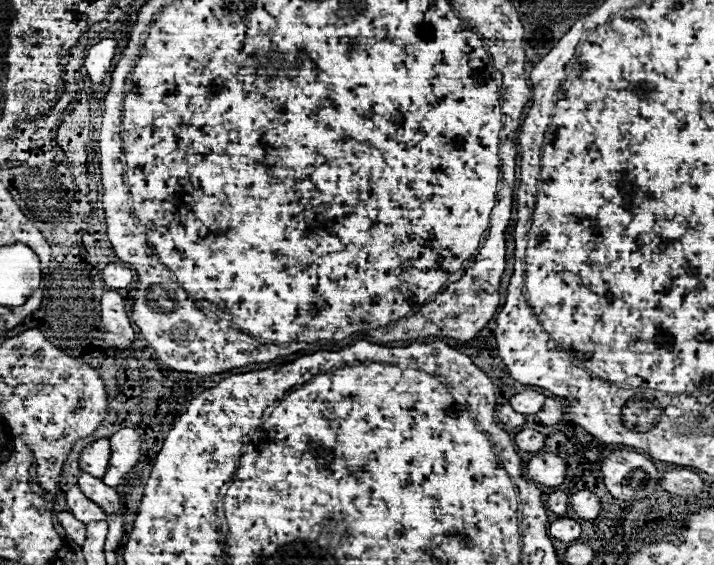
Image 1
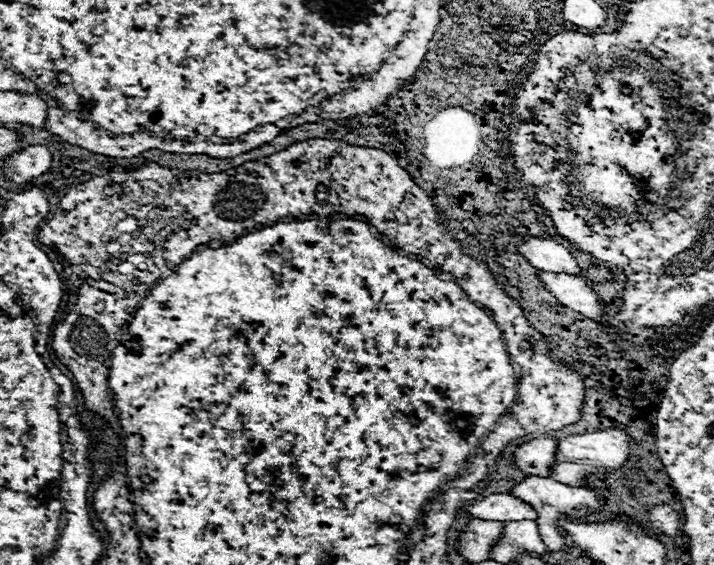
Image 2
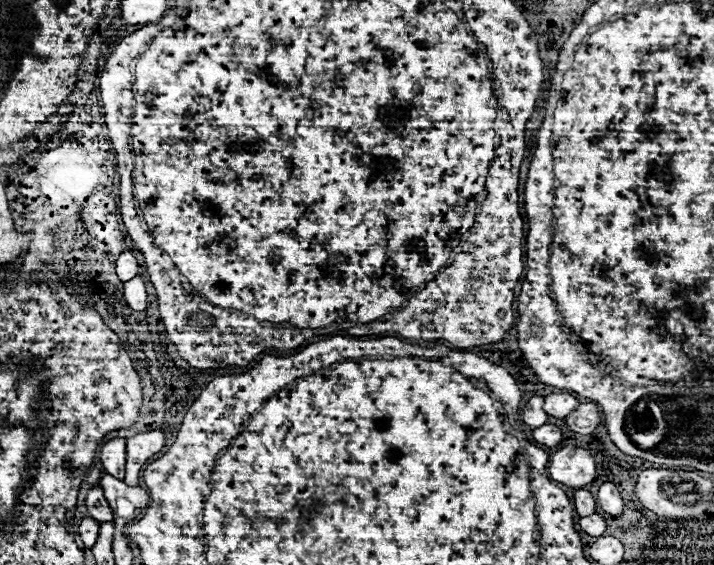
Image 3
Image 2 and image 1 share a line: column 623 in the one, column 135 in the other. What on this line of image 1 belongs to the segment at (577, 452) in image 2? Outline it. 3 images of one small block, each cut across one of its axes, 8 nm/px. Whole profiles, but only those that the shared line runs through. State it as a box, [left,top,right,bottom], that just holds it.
[102,428,140,488]

